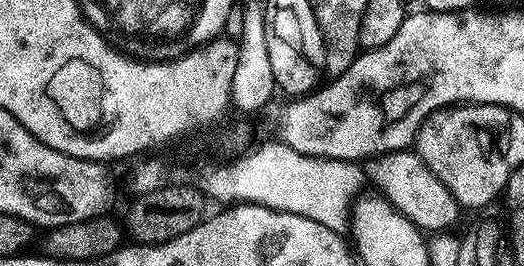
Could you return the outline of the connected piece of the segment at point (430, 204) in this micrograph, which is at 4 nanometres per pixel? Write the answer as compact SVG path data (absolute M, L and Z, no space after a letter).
M412 149L382 152L368 159L364 163L363 174L368 181L369 178L373 181L373 186L377 189L374 191L395 207L407 220L411 220L418 230L422 232L448 231L456 224L459 207L455 196L451 196L451 192L437 179L435 172L431 172L431 168L427 168L425 161Z

